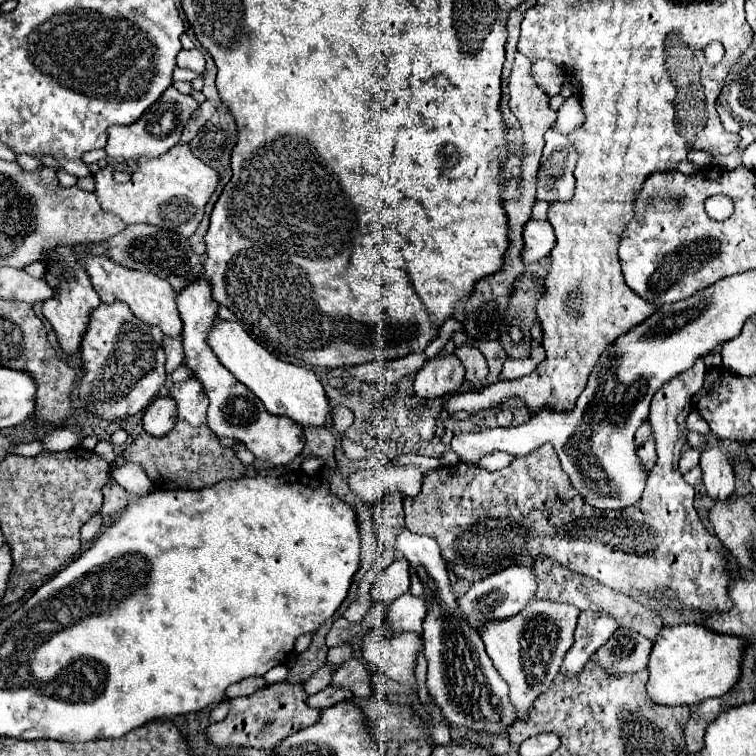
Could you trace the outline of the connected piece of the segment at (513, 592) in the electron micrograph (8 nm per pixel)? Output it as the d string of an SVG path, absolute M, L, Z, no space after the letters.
M510 565L494 575L488 575L482 581L474 581L470 589L464 595L460 595L458 603L468 623L474 629L480 629L480 625L490 619L506 619L508 615L516 615L518 611L522 611L530 603L530 599L536 595L536 587L538 587L538 579L532 567Z

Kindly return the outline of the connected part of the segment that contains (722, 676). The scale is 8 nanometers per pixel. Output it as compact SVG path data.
M700 623L664 627L650 653L648 695L660 705L698 705L710 697L722 697L740 679L740 663L746 639L710 631Z

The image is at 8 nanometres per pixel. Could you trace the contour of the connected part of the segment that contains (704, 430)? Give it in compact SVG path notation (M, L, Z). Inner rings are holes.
M692 411L690 415L688 415L688 429L690 431L696 431L696 433L702 433L702 435L708 435L710 433L710 427L708 427L708 423L696 413L696 411Z

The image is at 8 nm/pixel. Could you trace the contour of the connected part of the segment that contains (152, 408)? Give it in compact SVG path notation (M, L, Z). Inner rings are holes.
M170 395L156 397L146 407L142 423L150 435L154 435L154 437L166 435L176 425L176 403L174 403L174 399Z

